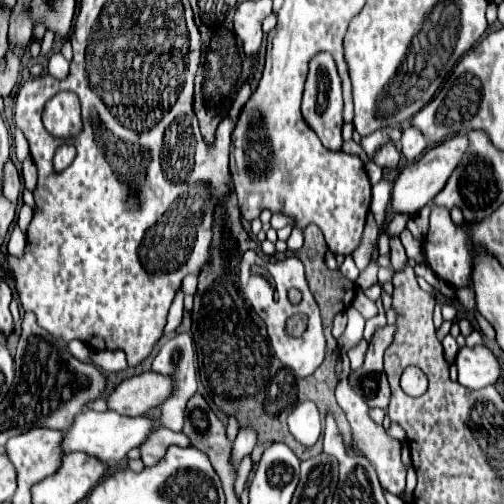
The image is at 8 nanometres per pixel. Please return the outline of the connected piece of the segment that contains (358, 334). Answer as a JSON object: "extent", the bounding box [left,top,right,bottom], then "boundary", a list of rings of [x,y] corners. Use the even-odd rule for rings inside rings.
{"extent":[339,311,365,357],"boundary":[[[347,311],[347,317],[349,317],[349,323],[347,323],[347,329],[343,333],[343,337],[339,339],[339,349],[341,349],[341,355],[345,357],[345,353],[355,347],[361,339],[363,339],[363,327],[365,327],[365,319],[361,317],[361,313],[357,311]]]}

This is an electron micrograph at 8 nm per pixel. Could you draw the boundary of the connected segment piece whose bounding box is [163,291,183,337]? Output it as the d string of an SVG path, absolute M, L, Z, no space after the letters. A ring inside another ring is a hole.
M179 291L173 305L171 305L171 309L169 309L169 315L167 315L167 325L163 329L165 337L169 337L177 331L177 327L181 325L181 317L183 317L183 293Z

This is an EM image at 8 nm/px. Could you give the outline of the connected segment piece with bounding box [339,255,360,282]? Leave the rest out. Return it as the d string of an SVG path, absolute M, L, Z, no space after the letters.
M352 255L345 257L344 262L340 266L340 272L343 276L347 277L349 280L355 282L358 278L360 271L357 269Z

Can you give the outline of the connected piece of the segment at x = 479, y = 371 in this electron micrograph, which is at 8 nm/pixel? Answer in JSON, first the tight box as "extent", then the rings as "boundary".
{"extent":[455,345,503,389],"boundary":[[[477,345],[473,349],[461,347],[455,363],[459,369],[459,383],[467,389],[485,389],[503,379],[497,357],[485,345]]]}

